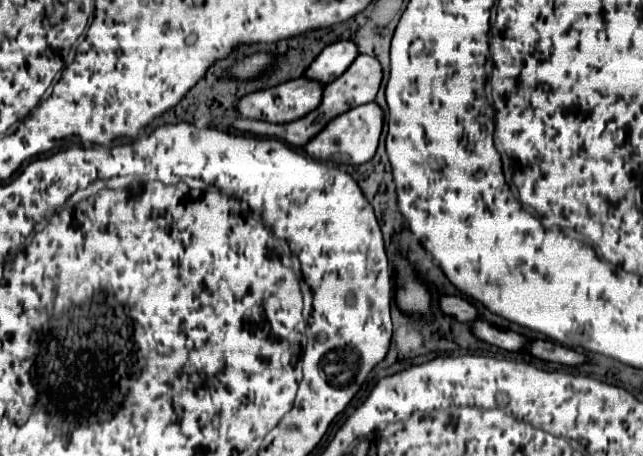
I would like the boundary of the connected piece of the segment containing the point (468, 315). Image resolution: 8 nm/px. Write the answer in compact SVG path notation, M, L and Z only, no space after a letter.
M439 296L439 310L443 314L449 314L453 316L455 320L459 322L469 322L469 320L475 320L477 318L477 310L471 302L459 298L459 296Z

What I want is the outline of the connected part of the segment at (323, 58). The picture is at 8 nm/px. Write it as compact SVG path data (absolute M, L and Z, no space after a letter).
M335 42L327 46L315 60L313 64L305 70L305 78L317 80L319 84L329 84L337 76L341 76L349 64L357 58L357 48L353 42Z

